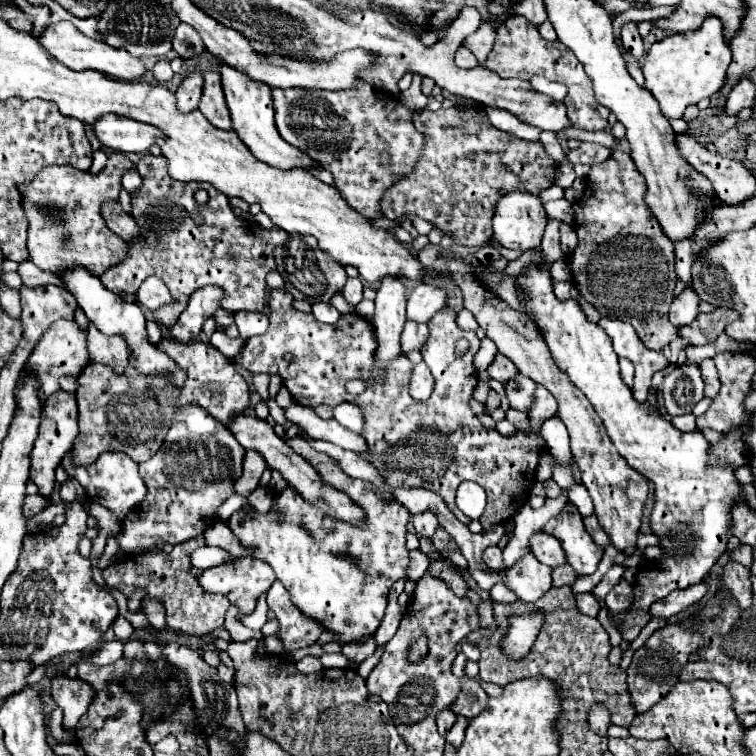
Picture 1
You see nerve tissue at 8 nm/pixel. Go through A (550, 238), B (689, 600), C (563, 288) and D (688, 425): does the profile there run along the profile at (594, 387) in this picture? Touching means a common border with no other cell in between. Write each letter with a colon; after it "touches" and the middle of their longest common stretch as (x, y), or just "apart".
A: touches (544, 258)
B: touches (672, 591)
C: touches (562, 298)
D: touches (679, 429)

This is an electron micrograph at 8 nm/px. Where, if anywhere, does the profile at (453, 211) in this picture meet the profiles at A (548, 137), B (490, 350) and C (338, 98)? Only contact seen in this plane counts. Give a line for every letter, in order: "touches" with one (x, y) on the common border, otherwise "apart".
A: touches (547, 153)
B: apart
C: touches (414, 165)

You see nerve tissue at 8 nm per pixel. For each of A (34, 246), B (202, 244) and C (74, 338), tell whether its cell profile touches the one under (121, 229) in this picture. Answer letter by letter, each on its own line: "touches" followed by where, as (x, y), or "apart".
A: touches (105, 221)
B: touches (136, 228)
C: apart

